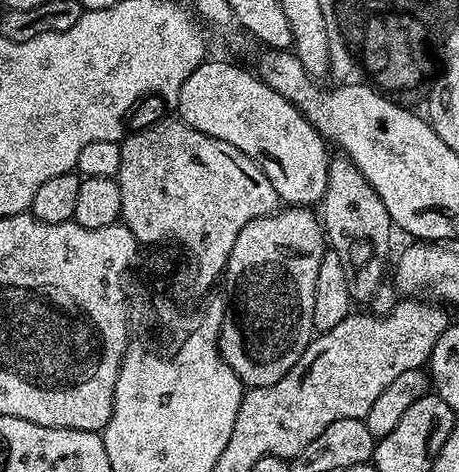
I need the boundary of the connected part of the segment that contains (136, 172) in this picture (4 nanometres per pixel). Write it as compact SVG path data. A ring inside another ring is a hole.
M181 118L173 119L158 120L139 132L131 131L121 141L116 175L122 203L120 220L128 230L132 230L139 245L160 233L184 238L191 264L194 265L194 279L200 286L211 289L216 280L223 279L226 263L232 254L232 246L236 246L240 230L244 230L244 226L256 218L269 216L279 207L280 201L264 170L260 170L260 166L256 166L248 154L236 150L236 146L228 146L228 142L220 142L220 138L192 130L192 126L185 124Z

